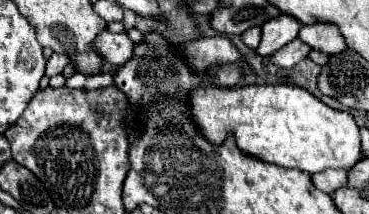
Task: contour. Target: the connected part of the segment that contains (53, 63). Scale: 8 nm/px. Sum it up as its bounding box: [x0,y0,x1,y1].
[45,54,75,76]

